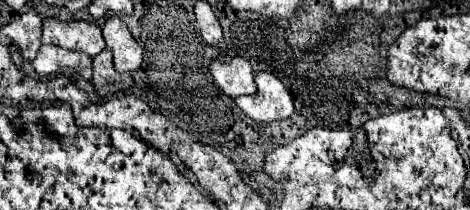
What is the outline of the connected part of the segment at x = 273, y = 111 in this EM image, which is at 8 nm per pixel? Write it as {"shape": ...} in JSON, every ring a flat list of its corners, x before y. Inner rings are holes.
{"shape":[[258,72,254,78,258,84,256,94,236,98,238,108,254,122,274,122,288,118,294,112,294,102,286,86,270,72]]}

